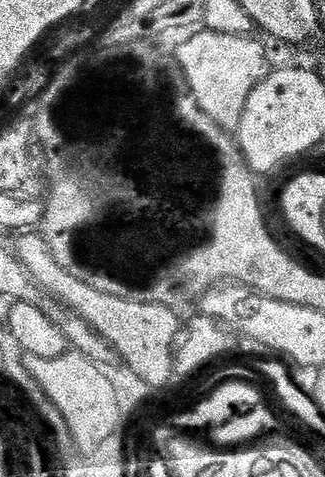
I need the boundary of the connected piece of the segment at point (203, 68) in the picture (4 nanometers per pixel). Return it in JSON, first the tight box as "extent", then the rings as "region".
{"extent":[175,28,271,131],"region":[[[204,28],[190,33],[189,36],[175,50],[180,73],[203,112],[212,116],[220,124],[222,131],[236,131],[243,116],[243,108],[247,104],[247,96],[251,96],[254,88],[269,75],[271,63],[265,55],[265,46],[256,42],[256,37],[253,36],[231,36]]]}

